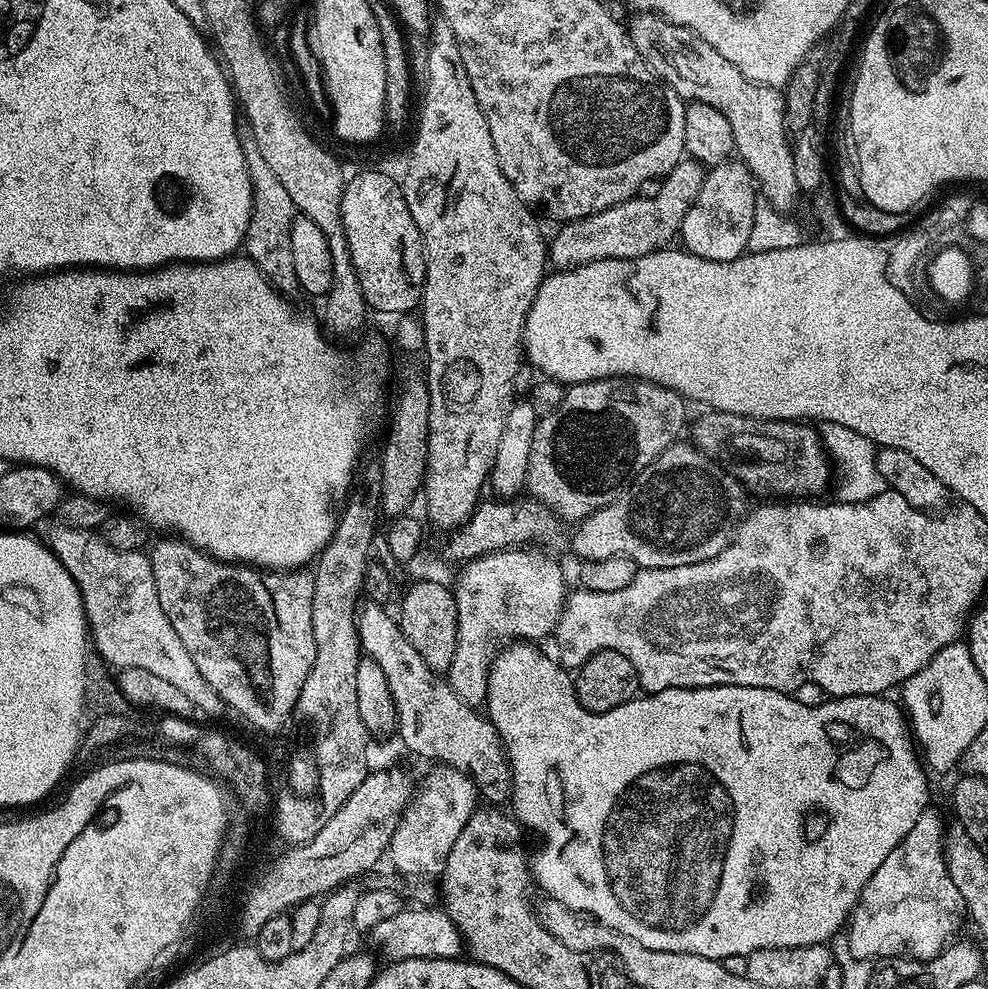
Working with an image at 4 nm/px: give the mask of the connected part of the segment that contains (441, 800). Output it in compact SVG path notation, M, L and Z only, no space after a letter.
M447 766L433 769L421 784L419 781L387 848L393 866L404 876L416 876L412 878L428 878L432 871L443 869L462 826L470 822L478 807L478 789L466 773Z

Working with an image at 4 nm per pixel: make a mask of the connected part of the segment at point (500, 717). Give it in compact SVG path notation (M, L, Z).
M512 644L512 645L509 645L509 646L504 646L504 647L501 647L501 648L500 648L500 649L499 649L499 651L497 651L497 652L496 652L496 653L495 653L495 655L493 655L493 657L492 657L492 664L491 664L491 666L489 666L489 668L488 668L488 698L487 698L487 701L486 701L486 715L487 715L487 718L488 718L488 720L489 720L489 722L491 722L491 724L492 724L492 725L493 725L493 726L494 726L494 730L495 730L495 731L496 731L496 733L497 733L497 734L499 734L499 736L500 736L500 739L501 739L501 740L503 740L503 742L504 742L504 751L505 751L505 752L507 752L507 754L508 754L508 764L509 764L509 765L510 765L510 766L511 766L511 768L512 768L512 794L511 794L511 797L510 797L510 804L511 804L511 807L513 807L513 806L514 806L514 807L516 807L516 812L515 812L515 811L514 811L514 816L515 816L515 819L517 819L517 820L519 820L519 821L520 821L520 823L521 823L521 825L523 825L523 827L524 827L524 828L525 828L525 829L528 829L528 830L531 830L531 828L533 828L533 830L534 830L534 831L536 831L536 832L537 832L537 834L538 834L538 835L540 835L540 836L541 836L541 838L542 838L542 839L544 839L544 849L542 849L542 850L541 850L541 852L540 852L540 853L538 853L538 854L537 854L537 856L534 856L534 859L533 859L533 860L532 860L532 861L531 861L531 864L530 864L530 867L531 867L531 869L532 869L532 871L533 871L533 873L534 873L534 880L535 880L535 883L536 883L536 884L537 884L537 885L539 885L539 887L540 887L540 884L541 884L541 886L542 886L542 887L544 887L544 893L543 893L543 895L544 895L544 896L545 896L545 897L548 897L548 898L551 898L551 899L554 899L554 900L557 900L557 901L558 901L558 902L562 902L562 903L563 903L563 904L565 904L565 905L566 905L566 906L570 906L570 907L571 907L571 908L572 908L572 909L574 909L574 911L576 911L576 912L584 912L584 913L585 913L585 914L586 914L586 915L587 915L587 916L592 916L592 917L593 917L593 918L595 918L595 919L596 919L596 920L600 920L600 921L602 921L602 923L604 923L604 924L605 924L605 925L606 925L606 926L610 926L610 927L611 927L611 928L613 928L613 929L614 929L614 930L618 930L618 934L626 934L626 938L634 938L634 942L642 942L642 946L646 946L646 947L647 947L647 948L649 948L649 949L650 949L650 950L666 950L666 951L667 951L667 952L685 952L685 953L686 953L686 954L698 954L698 955L699 955L699 956L701 956L701 957L702 957L702 958L710 958L710 959L711 959L711 960L718 960L718 961L721 961L721 962L723 962L723 960L725 960L725 959L726 959L726 958L730 958L730 954L742 954L742 955L743 955L743 956L747 956L747 957L748 957L748 955L749 955L749 954L750 954L750 953L752 953L752 952L757 952L757 951L758 951L758 950L766 950L766 949L767 949L767 948L801 948L801 947L802 947L802 946L810 946L810 945L811 945L811 944L824 944L824 943L825 943L825 942L828 942L828 941L831 941L831 940L832 940L832 939L833 939L833 937L835 937L835 936L836 936L836 935L837 935L837 933L839 933L839 932L840 932L840 931L841 931L841 929L843 929L843 928L844 928L844 927L845 927L845 924L846 924L846 921L847 921L847 920L848 920L848 919L849 919L849 916L850 916L850 913L851 913L851 911L852 911L852 909L853 909L853 908L855 908L855 906L856 906L856 903L857 903L857 902L858 902L858 898L859 898L859 897L860 897L860 895L861 895L861 894L862 894L862 890L863 890L863 889L864 889L864 887L865 887L865 886L866 886L866 882L870 882L870 878L871 878L871 877L872 877L872 875L873 875L873 874L874 874L874 870L878 870L878 866L882 866L882 862L886 862L886 854L890 854L890 850L894 850L894 846L898 846L898 842L902 842L902 838L906 838L906 834L910 834L910 829L912 829L912 828L913 828L913 827L914 827L914 822L918 822L918 818L922 818L922 814L923 814L923 813L924 813L924 812L925 812L925 810L926 810L926 809L927 809L927 808L928 808L928 807L929 807L929 804L928 804L928 776L929 776L929 773L928 773L928 772L927 772L927 771L926 771L926 768L925 768L925 765L924 765L924 764L923 764L923 763L922 763L922 760L921 760L921 757L920 757L920 756L919 756L919 755L918 755L918 748L917 748L917 745L916 745L916 744L915 744L915 743L914 743L914 736L913 736L913 733L912 733L912 732L911 732L911 731L910 731L910 724L909 724L909 721L908 721L908 724L907 724L907 722L906 722L906 721L904 721L904 712L903 712L903 710L902 710L902 709L900 709L900 708L899 708L899 706L898 706L898 705L896 705L896 704L891 704L891 702L890 702L890 701L888 701L888 700L887 700L887 699L888 699L888 698L889 698L889 697L888 697L888 696L887 696L887 695L884 695L884 694L881 694L881 695L879 695L879 696L837 696L837 697L835 697L835 698L828 698L828 699L825 699L825 701L826 701L826 702L825 702L825 704L803 704L803 702L802 702L802 701L800 701L800 700L796 700L796 699L800 699L800 698L797 698L797 697L796 697L796 696L795 696L795 695L792 695L792 694L789 694L789 693L786 693L786 692L779 692L779 691L778 691L778 690L766 690L766 689L765 689L765 688L759 688L759 687L758 687L758 686L730 686L730 685L729 685L729 684L719 684L719 685L718 685L718 686L710 686L710 687L709 687L709 688L667 688L667 689L666 689L666 690L662 690L662 691L661 691L661 692L653 692L653 693L651 693L651 694L640 694L640 695L637 695L637 697L636 697L636 699L634 699L634 700L631 700L631 701L630 701L630 702L626 702L626 703L625 703L625 704L623 704L623 705L622 705L622 706L614 706L614 710L606 710L606 711L605 711L605 712L591 712L591 711L590 711L590 710L586 710L586 709L585 709L585 708L584 708L584 707L582 707L582 706L581 706L581 705L580 705L580 703L579 703L579 702L577 702L577 700L576 700L576 685L575 685L575 683L574 683L574 680L573 680L573 677L572 677L572 676L571 676L571 675L570 675L570 672L569 672L569 669L567 669L567 668L565 668L565 667L563 667L563 666L561 666L561 665L560 665L560 664L559 664L559 663L557 663L557 661L556 661L556 660L555 660L555 659L553 659L553 657L552 657L552 656L551 656L551 655L549 655L549 656L550 656L550 657L548 657L548 656L547 656L547 654L546 654L546 653L544 653L544 652L539 652L539 650L538 650L538 649L536 649L536 648L539 648L539 647L536 647L536 646L535 646L535 645L532 645L532 644Z

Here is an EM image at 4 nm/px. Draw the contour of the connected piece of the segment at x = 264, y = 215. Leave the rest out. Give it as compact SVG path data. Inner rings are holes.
M251 134L240 137L240 148L248 171L248 181L252 187L252 209L250 226L244 235L243 251L248 259L258 266L258 270L268 279L268 283L281 294L296 292L298 285L294 274L294 253L290 247L290 226L296 221L298 211L290 195L278 180L270 165L262 158Z

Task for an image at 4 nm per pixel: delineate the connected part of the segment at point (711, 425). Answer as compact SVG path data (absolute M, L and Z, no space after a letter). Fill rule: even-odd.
M704 410L704 413L691 421L691 443L700 451L723 466L734 478L744 477L744 468L752 466L766 466L766 478L770 491L767 493L772 498L816 498L824 487L829 487L834 476L834 468L830 463L830 457L824 450L824 444L820 440L819 431L811 423L797 422L794 420L763 420L762 418L750 418L742 414L730 414L715 410Z

